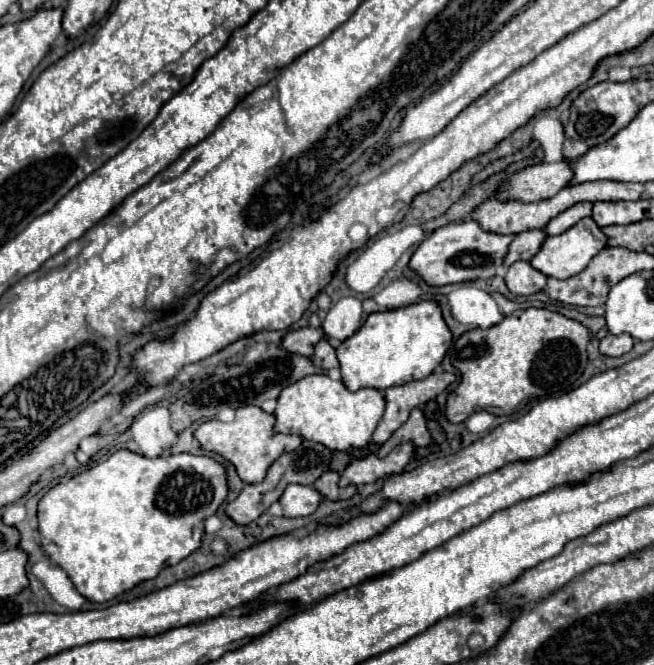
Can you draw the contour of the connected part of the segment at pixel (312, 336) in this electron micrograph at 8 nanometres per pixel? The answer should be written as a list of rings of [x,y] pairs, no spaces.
[[[299,328],[299,330],[291,330],[285,334],[281,346],[285,346],[285,350],[295,352],[295,354],[303,354],[303,356],[311,356],[315,350],[315,344],[323,338],[323,328]]]

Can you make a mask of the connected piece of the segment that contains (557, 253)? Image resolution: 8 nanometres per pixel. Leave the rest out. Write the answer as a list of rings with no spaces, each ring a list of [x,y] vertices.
[[[583,218],[577,222],[577,226],[571,226],[567,232],[547,238],[541,252],[531,258],[531,266],[541,270],[545,276],[555,276],[555,278],[571,278],[579,272],[583,272],[589,262],[607,246],[607,236],[601,232],[597,222],[593,218]]]

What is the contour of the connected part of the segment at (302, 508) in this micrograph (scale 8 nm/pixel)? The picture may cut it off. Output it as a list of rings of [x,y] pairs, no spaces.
[[[289,484],[279,498],[283,506],[285,516],[309,516],[317,510],[321,502],[321,494],[315,486],[303,486],[303,484]]]

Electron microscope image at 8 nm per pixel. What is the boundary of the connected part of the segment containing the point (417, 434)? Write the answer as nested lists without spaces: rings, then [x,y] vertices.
[[[415,408],[415,410],[411,412],[409,420],[407,420],[397,432],[393,432],[393,436],[379,448],[377,454],[383,458],[383,456],[387,456],[397,444],[407,442],[407,440],[415,442],[415,446],[429,446],[429,444],[431,444],[431,434],[429,434],[429,430],[427,430],[425,416],[423,416],[423,412],[421,412],[419,408]]]

